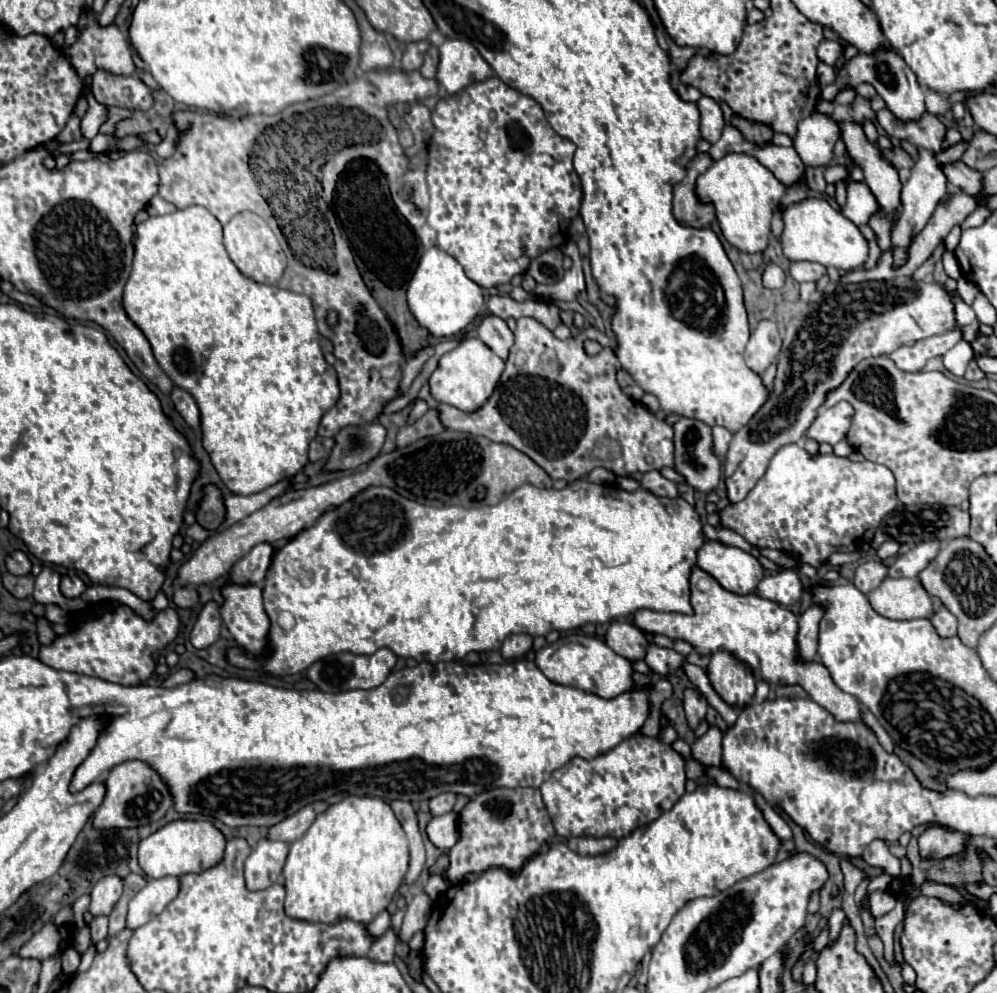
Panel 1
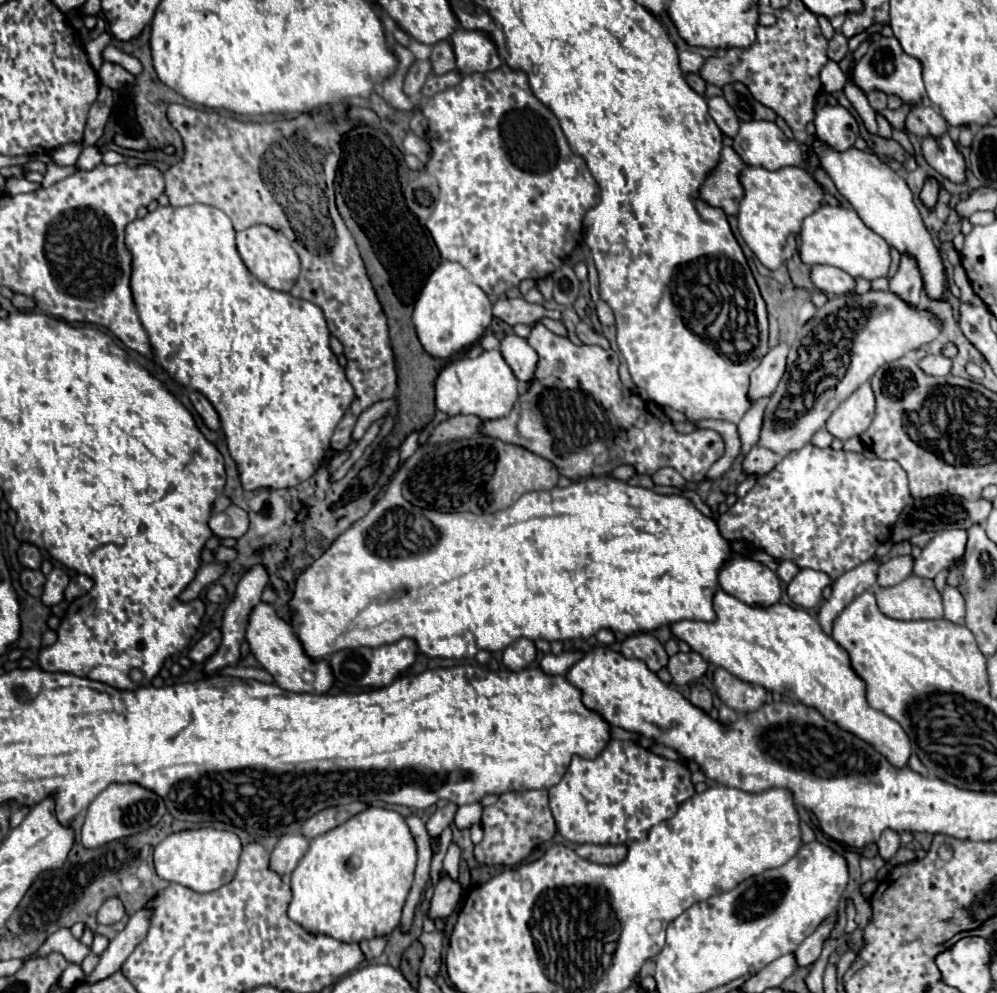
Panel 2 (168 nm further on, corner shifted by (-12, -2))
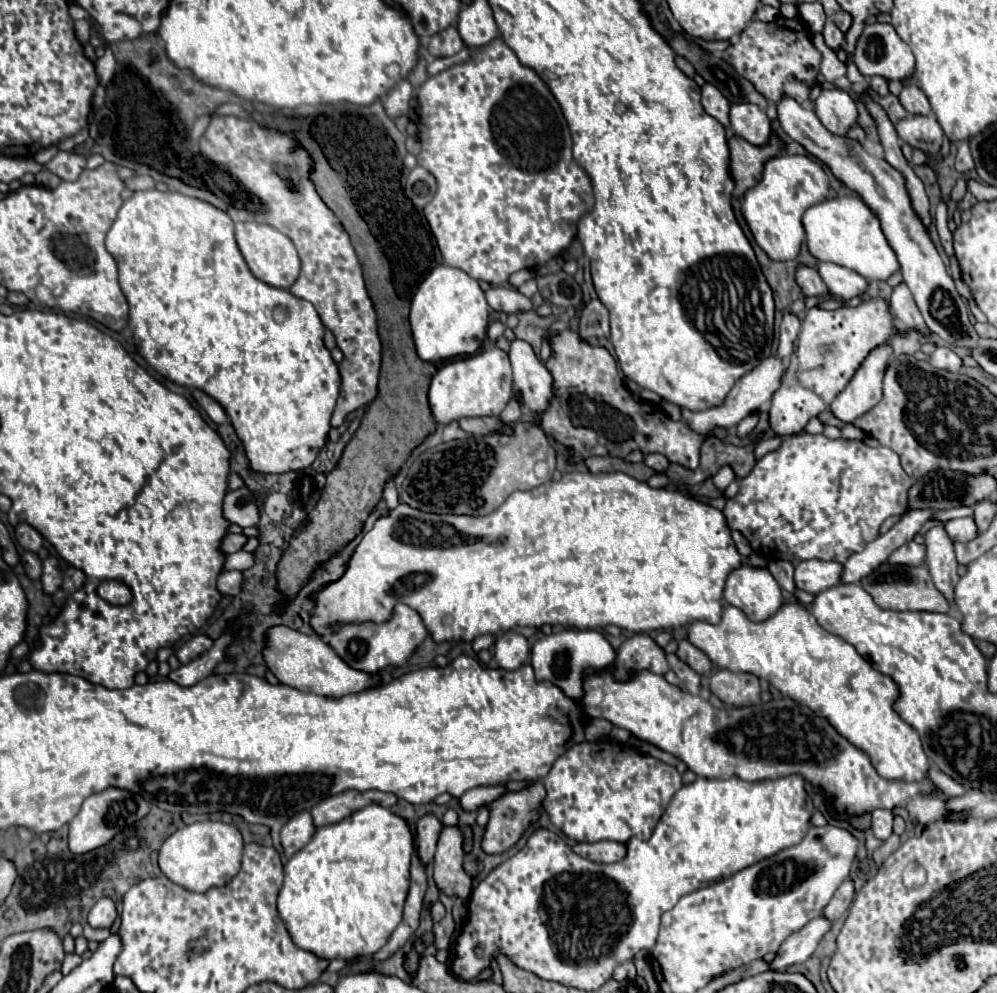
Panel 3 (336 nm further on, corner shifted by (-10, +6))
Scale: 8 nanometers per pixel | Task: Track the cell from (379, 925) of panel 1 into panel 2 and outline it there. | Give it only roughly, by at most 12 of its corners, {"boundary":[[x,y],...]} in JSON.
{"boundary":[[375,937],[359,943],[366,960],[384,951],[389,937]]}

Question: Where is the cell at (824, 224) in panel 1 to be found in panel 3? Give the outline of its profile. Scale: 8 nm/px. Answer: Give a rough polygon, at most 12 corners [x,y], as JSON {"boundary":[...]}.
{"boundary":[[860,196],[804,212],[820,262],[866,280],[900,270],[878,216]]}

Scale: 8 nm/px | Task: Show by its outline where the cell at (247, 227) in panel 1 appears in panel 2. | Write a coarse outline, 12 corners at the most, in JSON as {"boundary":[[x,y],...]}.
{"boundary":[[266,224],[236,232],[246,268],[262,284],[290,292],[300,258]]}

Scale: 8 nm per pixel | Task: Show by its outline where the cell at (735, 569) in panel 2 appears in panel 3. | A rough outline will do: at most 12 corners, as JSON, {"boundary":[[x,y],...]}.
{"boundary":[[742,564],[726,580],[724,602],[752,622],[782,606],[766,568]]}

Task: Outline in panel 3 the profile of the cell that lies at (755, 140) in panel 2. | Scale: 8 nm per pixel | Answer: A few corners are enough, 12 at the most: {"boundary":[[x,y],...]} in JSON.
{"boundary":[[730,104],[730,128],[750,144],[768,142],[772,126],[756,104]]}

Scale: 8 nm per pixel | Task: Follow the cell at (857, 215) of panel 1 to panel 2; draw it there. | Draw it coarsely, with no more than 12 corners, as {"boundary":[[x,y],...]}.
{"boundary":[[834,152],[822,168],[862,222],[918,260],[932,298],[940,254],[906,182],[876,154]]}

